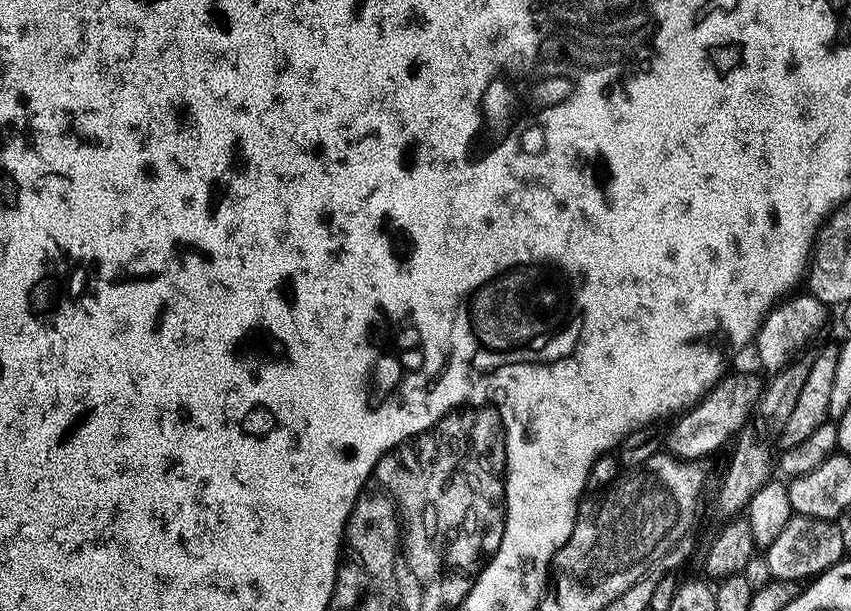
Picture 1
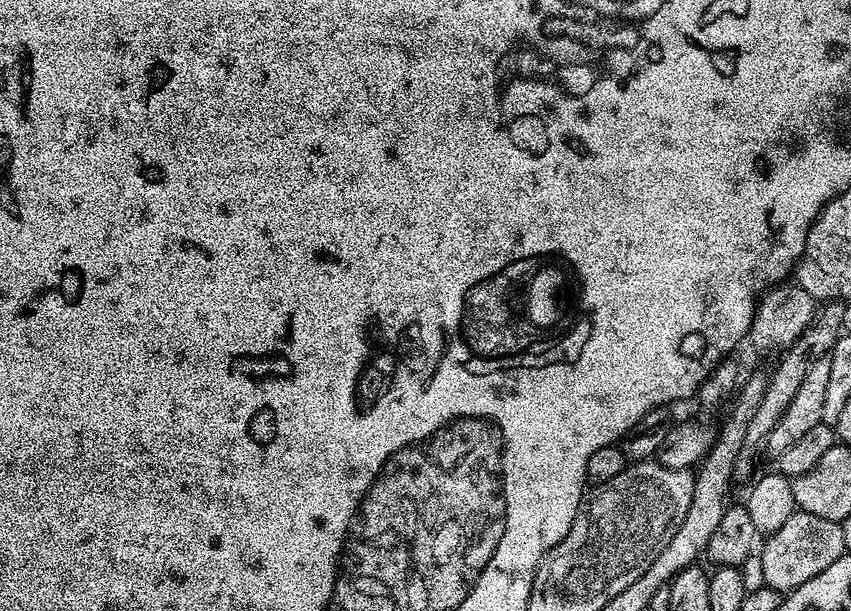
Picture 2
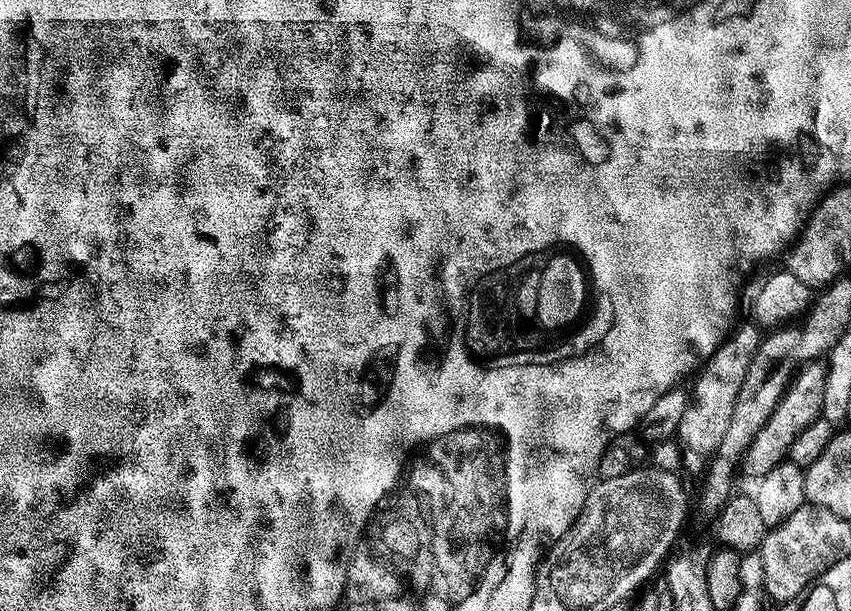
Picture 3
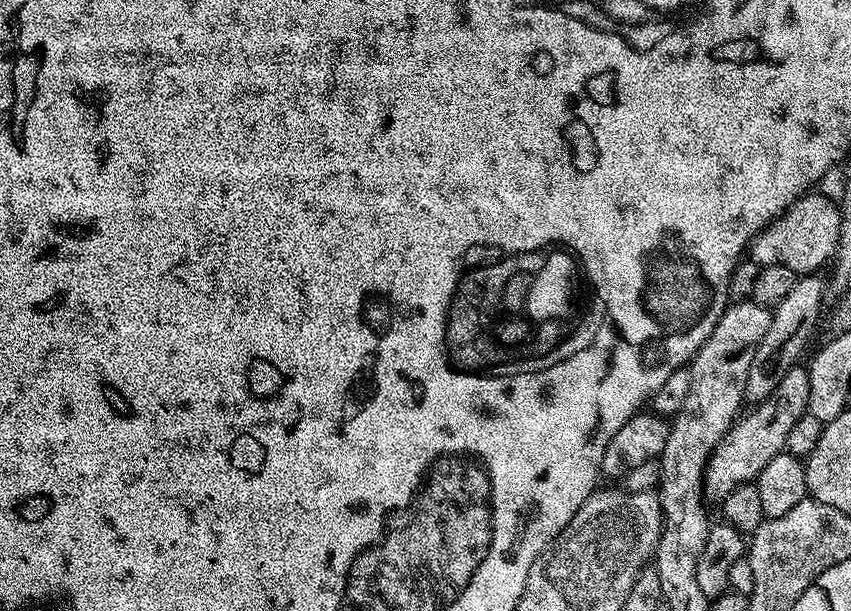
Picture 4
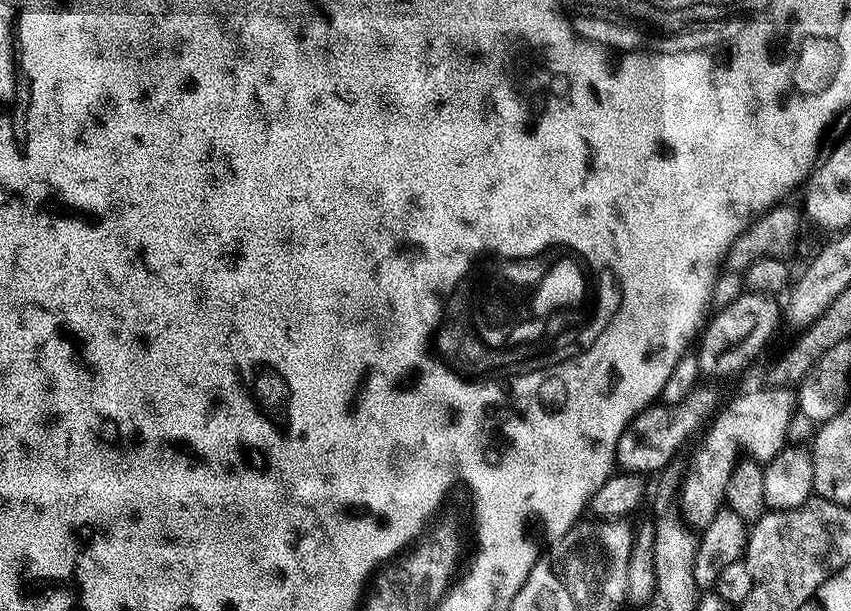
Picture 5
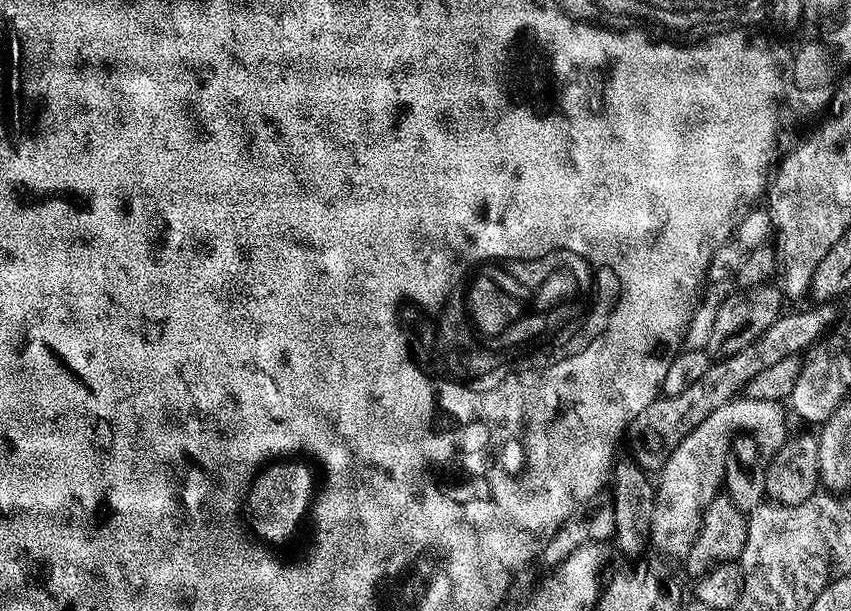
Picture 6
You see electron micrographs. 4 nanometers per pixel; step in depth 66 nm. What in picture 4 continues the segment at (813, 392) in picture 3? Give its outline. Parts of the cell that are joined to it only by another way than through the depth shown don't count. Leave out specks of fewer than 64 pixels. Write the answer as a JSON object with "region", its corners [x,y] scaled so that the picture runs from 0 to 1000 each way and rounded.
{"region":[[[937,599],[922,612],[919,625],[914,625],[914,632],[900,653],[880,666],[844,723],[839,743],[832,751],[827,771],[828,820],[850,822],[853,809],[858,809],[858,802],[868,792],[885,791],[893,773],[900,769],[900,756],[921,738],[924,717],[928,717],[933,691],[948,676],[951,651],[952,619],[948,601]]]}

